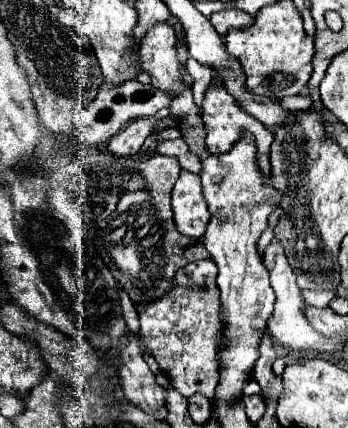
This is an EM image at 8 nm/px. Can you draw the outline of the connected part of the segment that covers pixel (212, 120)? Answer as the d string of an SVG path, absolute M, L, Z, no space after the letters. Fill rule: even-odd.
M210 84L208 90L204 92L204 100L202 100L202 120L204 120L204 128L208 132L206 136L206 144L208 144L208 152L210 154L222 154L226 152L226 148L230 148L238 138L240 138L240 130L246 128L250 134L254 134L256 138L256 146L258 146L258 164L262 168L262 172L270 170L270 160L268 160L268 150L270 144L274 140L274 136L268 132L268 128L264 128L264 124L260 124L256 118L248 116L238 104L236 100L232 100L232 96L228 96L226 88L220 84Z

